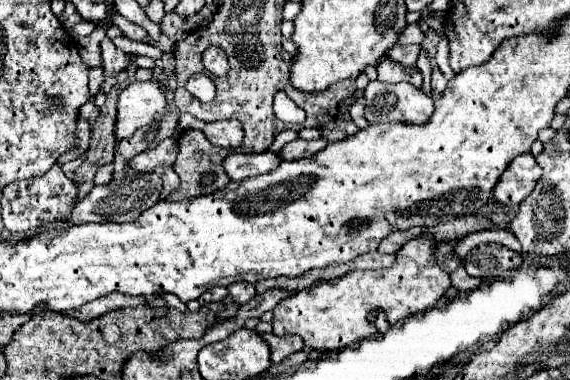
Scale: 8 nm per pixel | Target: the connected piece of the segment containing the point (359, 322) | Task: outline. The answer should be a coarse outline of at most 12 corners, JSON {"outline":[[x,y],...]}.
{"outline":[[436,244],[316,282],[272,312],[276,336],[340,350],[424,312],[450,288]]}

